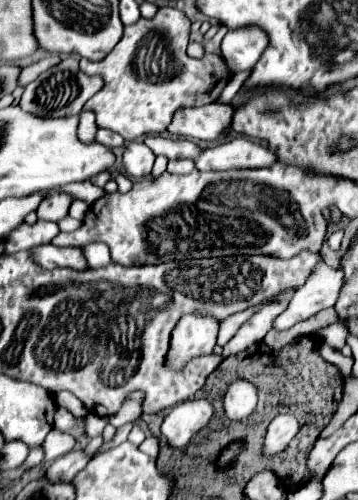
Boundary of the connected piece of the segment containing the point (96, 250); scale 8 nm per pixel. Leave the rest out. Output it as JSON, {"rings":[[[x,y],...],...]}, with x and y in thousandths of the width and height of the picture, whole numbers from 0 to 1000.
{"rings":[[[263,484],[263,488],[246,488],[246,492],[229,492],[229,508],[235,508],[235,520],[240,528],[257,536],[285,536],[296,528],[307,528],[307,504],[296,496],[296,488],[285,484]]]}

